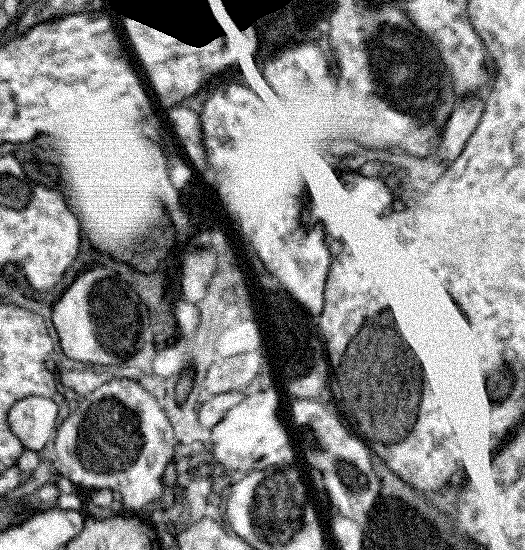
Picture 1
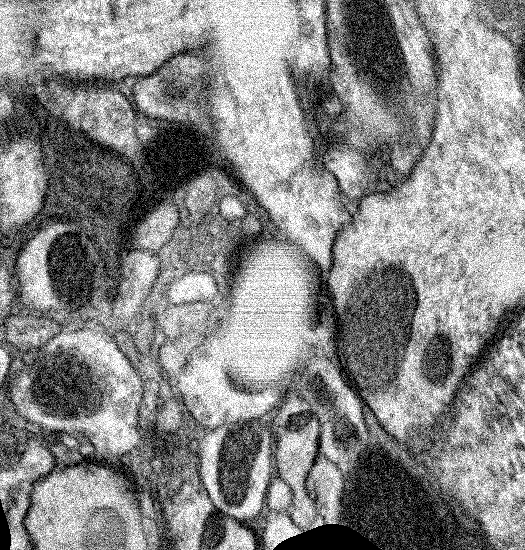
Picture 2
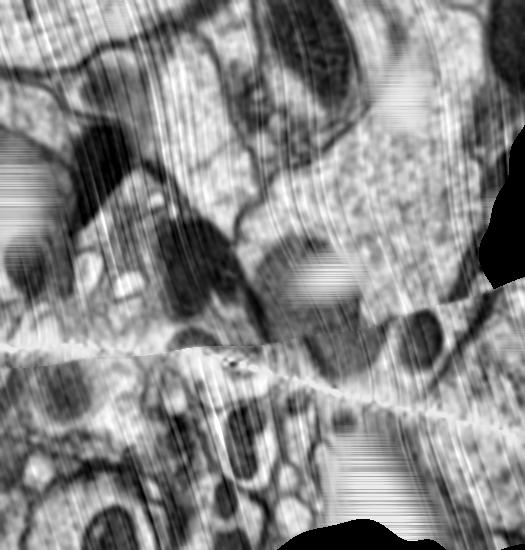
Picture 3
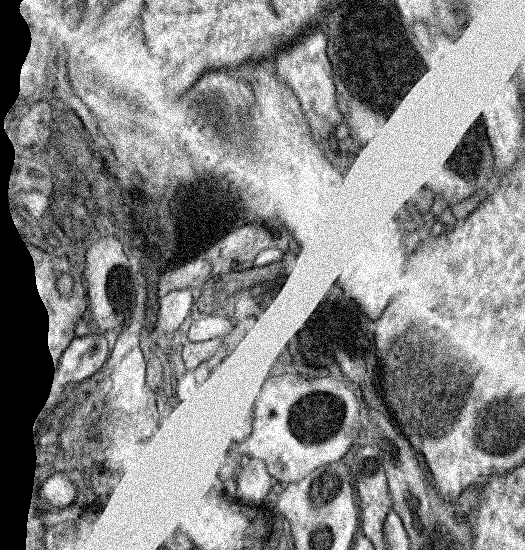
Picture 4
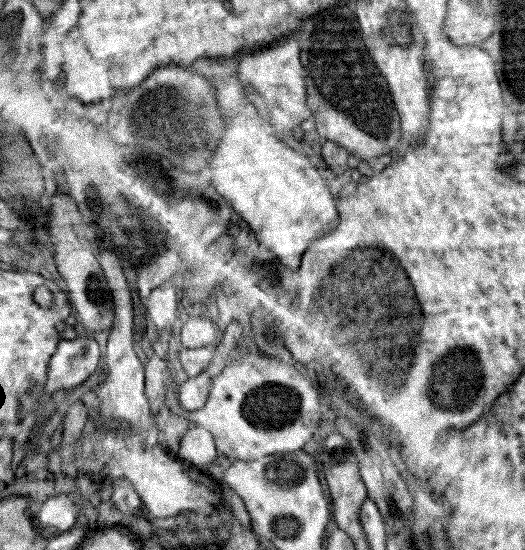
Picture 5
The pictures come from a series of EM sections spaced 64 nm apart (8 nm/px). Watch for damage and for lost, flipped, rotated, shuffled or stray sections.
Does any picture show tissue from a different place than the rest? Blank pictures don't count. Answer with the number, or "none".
none

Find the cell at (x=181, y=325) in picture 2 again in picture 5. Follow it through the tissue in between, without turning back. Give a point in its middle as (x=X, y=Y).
(x=193, y=362)

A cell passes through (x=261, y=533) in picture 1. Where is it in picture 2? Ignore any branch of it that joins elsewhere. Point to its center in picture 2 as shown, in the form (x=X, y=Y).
(x=235, y=467)

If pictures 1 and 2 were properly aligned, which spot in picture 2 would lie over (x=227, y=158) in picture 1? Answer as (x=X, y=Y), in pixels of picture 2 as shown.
(x=224, y=108)

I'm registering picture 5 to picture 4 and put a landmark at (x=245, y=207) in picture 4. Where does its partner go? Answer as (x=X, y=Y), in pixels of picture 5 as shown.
(x=181, y=180)

